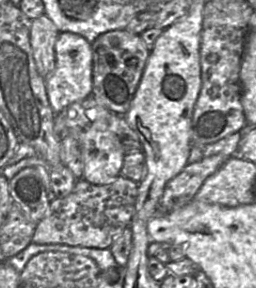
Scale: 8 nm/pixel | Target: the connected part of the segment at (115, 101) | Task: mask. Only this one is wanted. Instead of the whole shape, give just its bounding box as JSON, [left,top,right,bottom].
[92,29,150,115]

